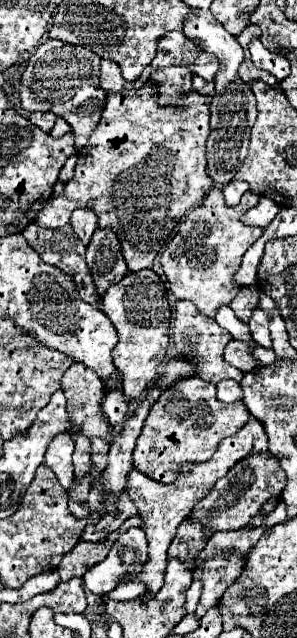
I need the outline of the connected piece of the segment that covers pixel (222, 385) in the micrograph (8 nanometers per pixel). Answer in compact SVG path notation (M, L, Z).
M223 380L217 384L217 398L223 402L241 402L243 400L243 392L239 382L235 380Z

